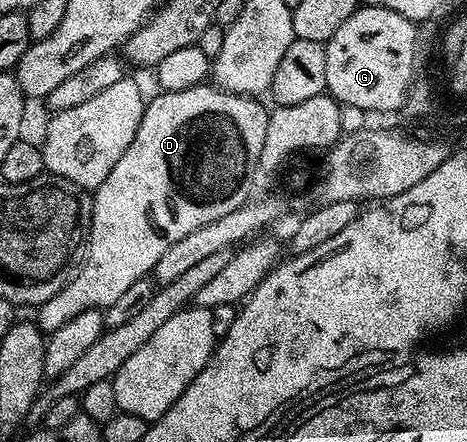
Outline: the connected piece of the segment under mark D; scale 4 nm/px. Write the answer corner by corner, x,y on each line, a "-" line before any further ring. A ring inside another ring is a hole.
215,85
182,89
182,93
160,91
153,99
151,96
147,100
142,113
142,121
138,125
138,133
134,133
134,141
130,141
130,149
126,149
126,153
122,153
118,165
114,165
114,169
110,169
110,177
106,177
106,181
102,181
102,185
96,188
91,196
92,223
88,229
86,254
83,256
78,270
56,295
50,297
45,303
41,303
35,312
37,315
34,316
34,319
41,331
45,333
57,331
62,325
66,325
66,321
70,321
70,317
78,317
78,313
106,309
110,305
114,305
114,301
118,301
118,297
122,297
122,293
126,293
126,289
130,289
130,285
134,285
134,281
151,276
155,272
162,253
166,253
166,249
170,249
170,245
174,245
174,241
182,241
182,237
186,237
186,233
194,233
194,229
202,229
202,225
206,225
210,221
218,221
222,217
226,217
226,213
234,213
234,209
238,209
253,198
252,186
256,183
256,171
258,172
260,167
262,145
266,145
266,125
270,114
269,108
264,108
260,102
259,98
250,95
232,95

